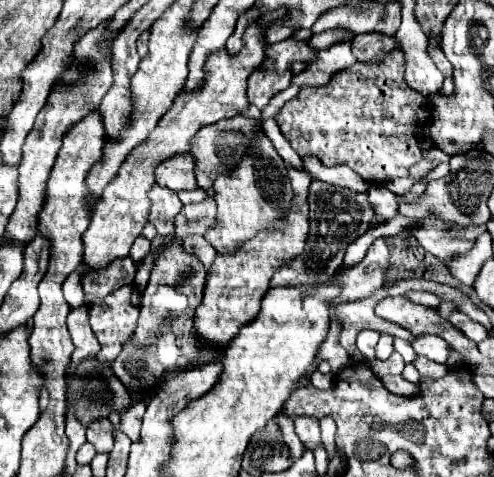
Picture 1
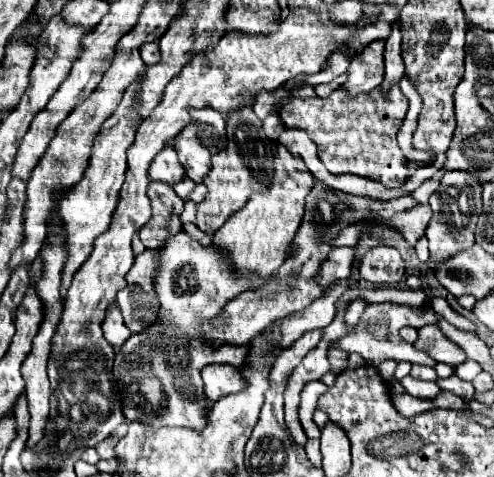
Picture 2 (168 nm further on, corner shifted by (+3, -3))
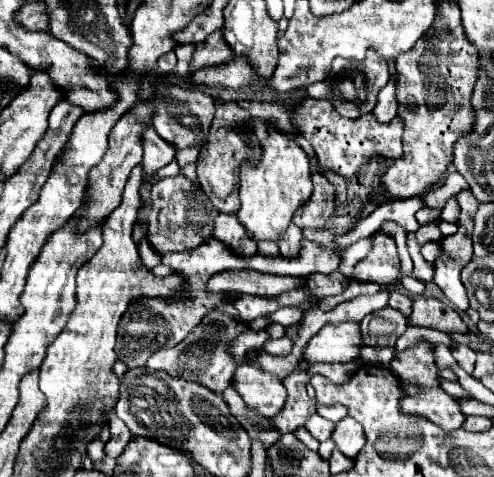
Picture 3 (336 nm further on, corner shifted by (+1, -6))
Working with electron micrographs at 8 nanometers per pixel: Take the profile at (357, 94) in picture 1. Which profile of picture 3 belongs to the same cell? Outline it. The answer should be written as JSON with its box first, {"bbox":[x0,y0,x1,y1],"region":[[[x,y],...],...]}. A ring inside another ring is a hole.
{"bbox":[295,98,403,176],"region":[[[305,98],[303,104],[295,110],[295,126],[311,142],[319,162],[323,166],[333,168],[341,176],[357,174],[357,170],[365,162],[369,162],[369,158],[375,154],[383,154],[385,158],[391,158],[391,160],[399,158],[403,154],[403,150],[401,150],[403,122],[401,122],[401,118],[395,118],[389,124],[379,124],[373,114],[365,114],[355,120],[349,120],[349,118],[339,116],[331,104],[323,106],[323,100]]]}

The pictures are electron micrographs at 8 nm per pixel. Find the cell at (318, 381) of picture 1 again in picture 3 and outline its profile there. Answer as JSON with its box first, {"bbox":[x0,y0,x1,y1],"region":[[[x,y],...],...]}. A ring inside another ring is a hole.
{"bbox":[305,414,335,442],"region":[[[319,414],[309,416],[307,422],[305,422],[305,428],[307,428],[307,430],[311,432],[311,436],[315,436],[319,442],[331,438],[331,434],[333,434],[333,426],[335,426],[335,424],[333,424],[331,420],[325,420],[325,418],[319,416]]]}

